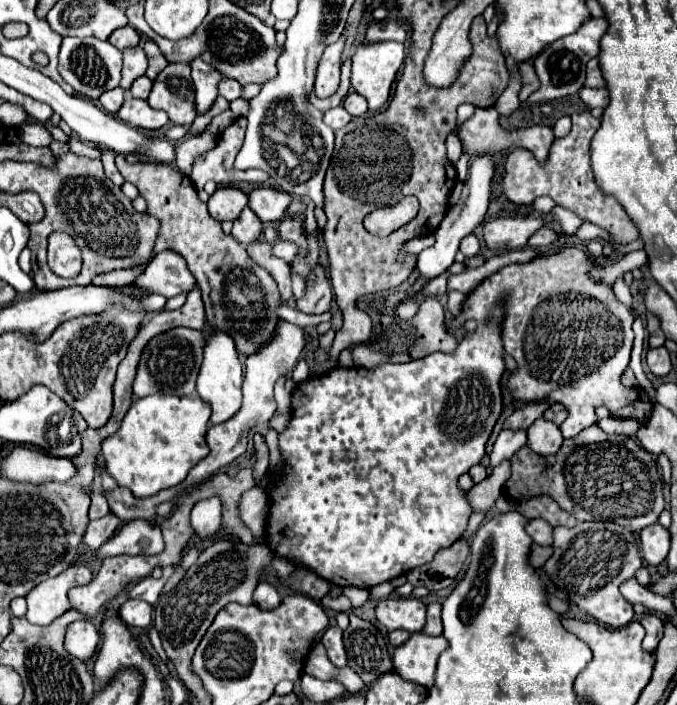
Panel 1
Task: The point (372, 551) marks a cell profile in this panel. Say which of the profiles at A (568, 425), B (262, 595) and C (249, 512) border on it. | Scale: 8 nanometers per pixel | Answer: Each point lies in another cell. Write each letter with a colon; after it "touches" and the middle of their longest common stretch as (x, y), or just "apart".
A: touches (500, 323)
B: apart
C: touches (267, 512)

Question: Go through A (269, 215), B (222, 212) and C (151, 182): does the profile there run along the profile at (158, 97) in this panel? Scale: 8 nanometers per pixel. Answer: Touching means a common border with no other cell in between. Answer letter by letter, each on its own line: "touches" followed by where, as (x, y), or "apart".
A: apart
B: apart
C: apart

